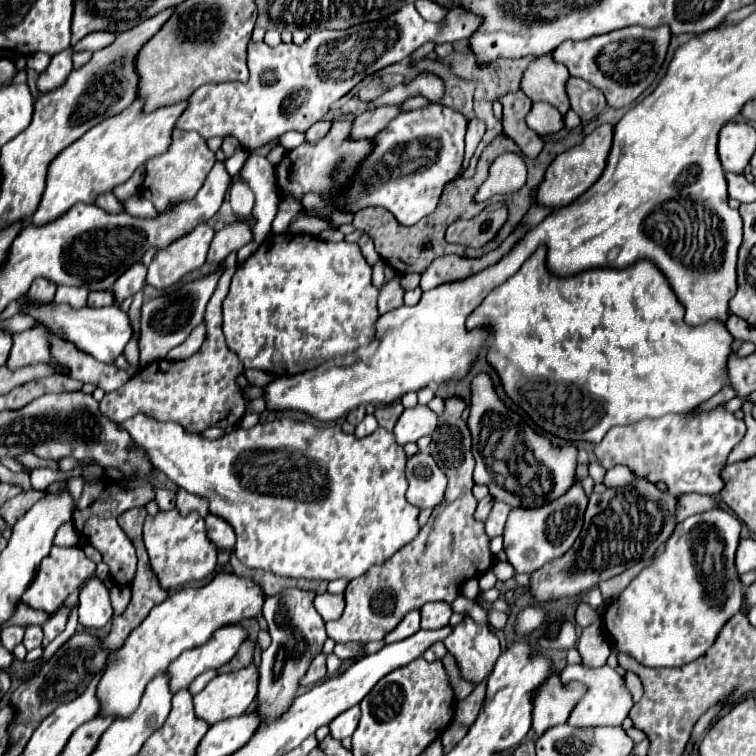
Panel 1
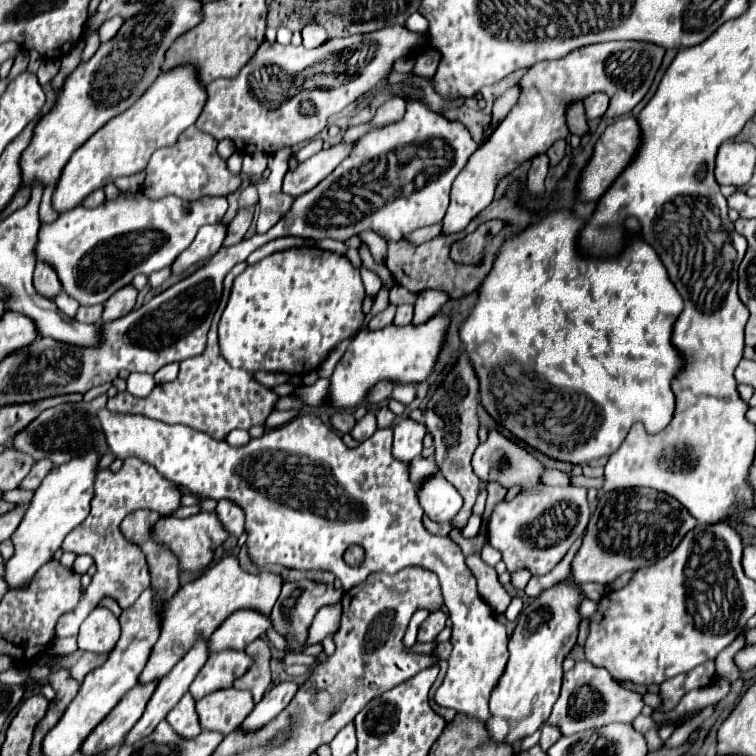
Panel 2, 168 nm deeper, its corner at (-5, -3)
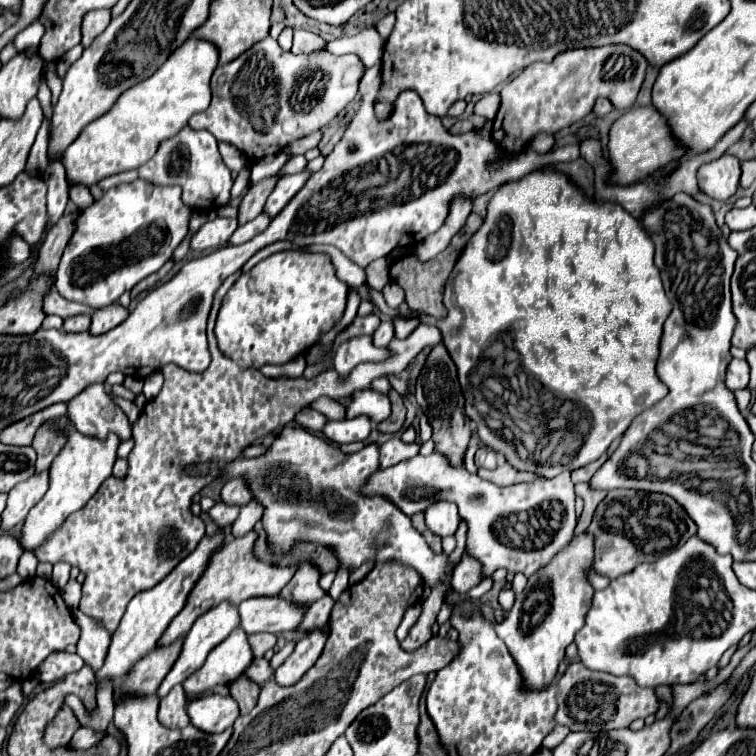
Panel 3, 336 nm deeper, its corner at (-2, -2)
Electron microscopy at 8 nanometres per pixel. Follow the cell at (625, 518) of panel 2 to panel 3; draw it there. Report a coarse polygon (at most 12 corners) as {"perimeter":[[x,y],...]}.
{"perimeter":[[610,490],[588,528],[618,578],[696,534],[670,496]]}

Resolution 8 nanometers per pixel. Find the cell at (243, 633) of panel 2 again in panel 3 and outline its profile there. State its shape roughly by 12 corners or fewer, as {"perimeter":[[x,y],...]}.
{"perimeter":[[280,596],[240,604],[246,634],[292,632],[308,608]]}

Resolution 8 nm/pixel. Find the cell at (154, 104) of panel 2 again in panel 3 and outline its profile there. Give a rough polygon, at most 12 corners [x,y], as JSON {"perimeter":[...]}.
{"perimeter":[[190,36],[62,160],[92,186],[208,108],[218,48]]}

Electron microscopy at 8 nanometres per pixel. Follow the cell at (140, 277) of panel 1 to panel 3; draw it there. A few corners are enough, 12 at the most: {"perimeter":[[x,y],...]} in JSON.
{"perimeter":[[120,304],[96,310],[90,334],[106,334],[122,324],[128,310]]}

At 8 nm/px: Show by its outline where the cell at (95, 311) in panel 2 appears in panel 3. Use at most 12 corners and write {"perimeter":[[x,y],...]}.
{"perimeter":[[90,316],[64,320],[64,332],[86,332]]}

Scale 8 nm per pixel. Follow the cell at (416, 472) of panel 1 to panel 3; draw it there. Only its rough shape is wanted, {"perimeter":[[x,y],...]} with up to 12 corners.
{"perimeter":[[452,502],[426,510],[426,526],[436,536],[452,536],[460,526]]}

